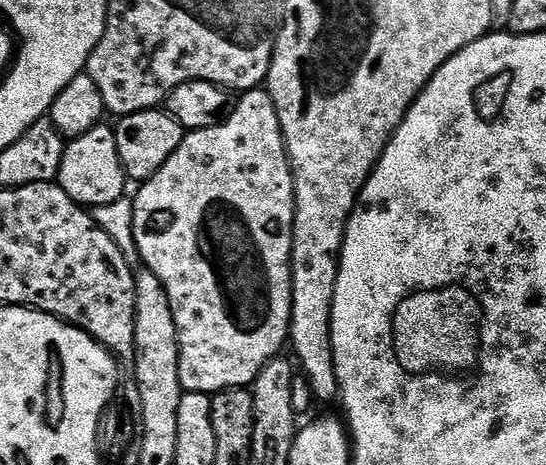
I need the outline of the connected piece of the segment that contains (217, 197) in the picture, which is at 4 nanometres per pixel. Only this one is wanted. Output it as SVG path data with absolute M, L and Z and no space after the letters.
M263 89L242 92L238 96L233 113L226 121L213 125L209 129L186 132L181 145L177 145L173 157L169 157L169 161L165 161L165 165L161 165L161 169L157 169L154 177L146 180L142 185L144 187L136 195L133 195L133 237L137 241L142 266L155 274L161 281L161 285L165 285L165 293L169 297L169 305L173 309L173 321L177 325L177 333L179 334L179 376L184 392L196 391L202 395L212 396L216 391L225 391L229 387L250 388L255 378L261 373L262 367L282 352L279 350L285 347L291 333L291 246L293 245L293 225L295 224L295 177L291 169L291 160L287 157L287 146L283 140L283 130L279 124L277 109L273 105L270 95Z

